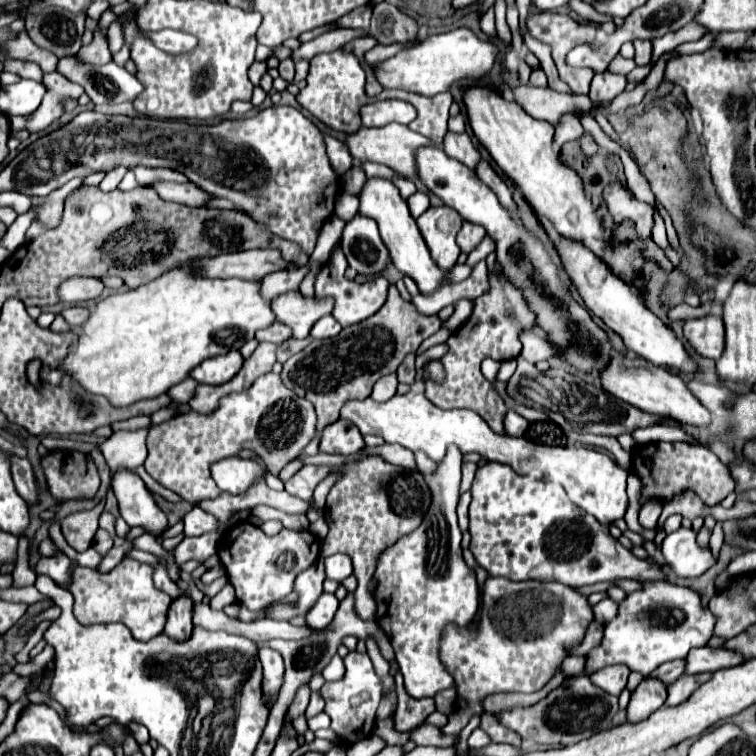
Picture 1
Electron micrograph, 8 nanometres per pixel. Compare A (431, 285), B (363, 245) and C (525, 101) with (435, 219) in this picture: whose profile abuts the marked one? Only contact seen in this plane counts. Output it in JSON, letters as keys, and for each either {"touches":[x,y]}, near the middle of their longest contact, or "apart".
{"A":{"touches":[428,247]},"B":"apart","C":"apart"}

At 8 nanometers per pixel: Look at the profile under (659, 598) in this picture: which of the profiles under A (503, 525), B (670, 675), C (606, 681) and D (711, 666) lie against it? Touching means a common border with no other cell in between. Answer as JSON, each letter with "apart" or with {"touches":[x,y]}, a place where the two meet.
{"A":{"touches":[652,580]},"B":{"touches":[663,663]},"C":{"touches":[610,665]},"D":{"touches":[694,647]}}

